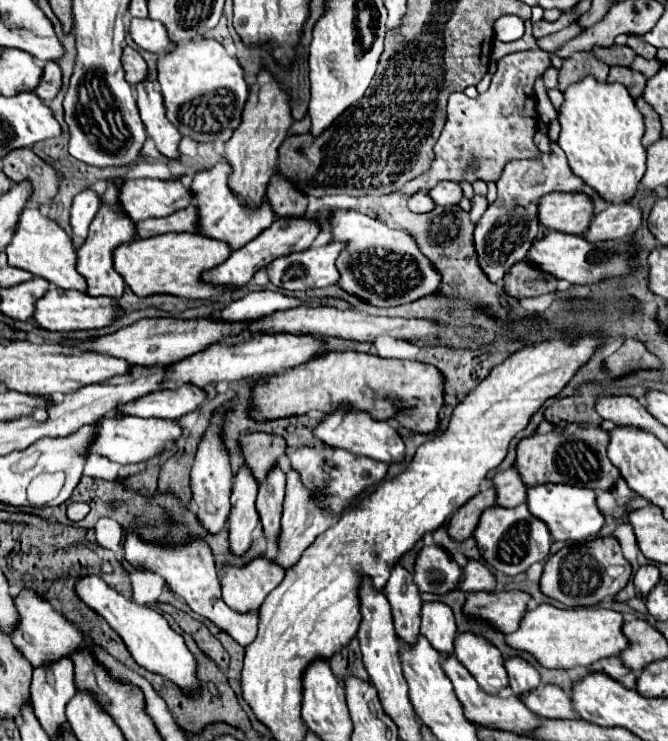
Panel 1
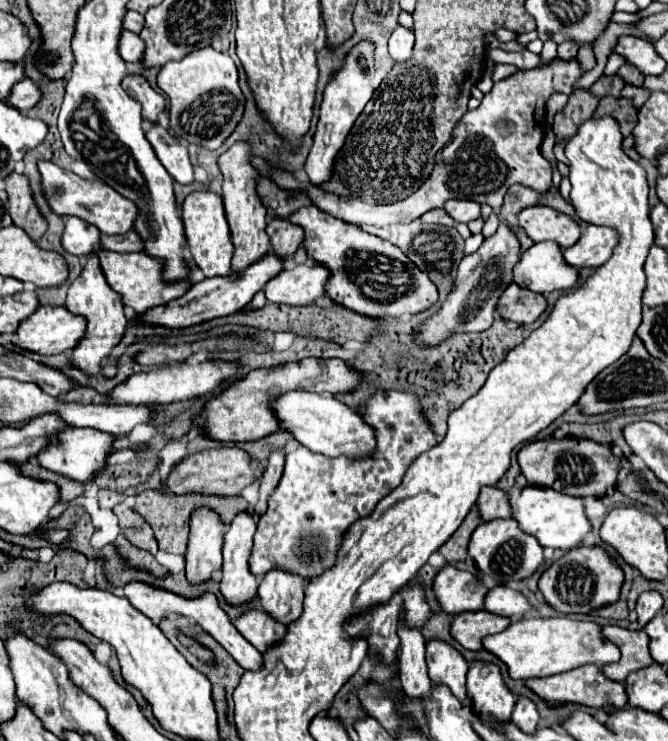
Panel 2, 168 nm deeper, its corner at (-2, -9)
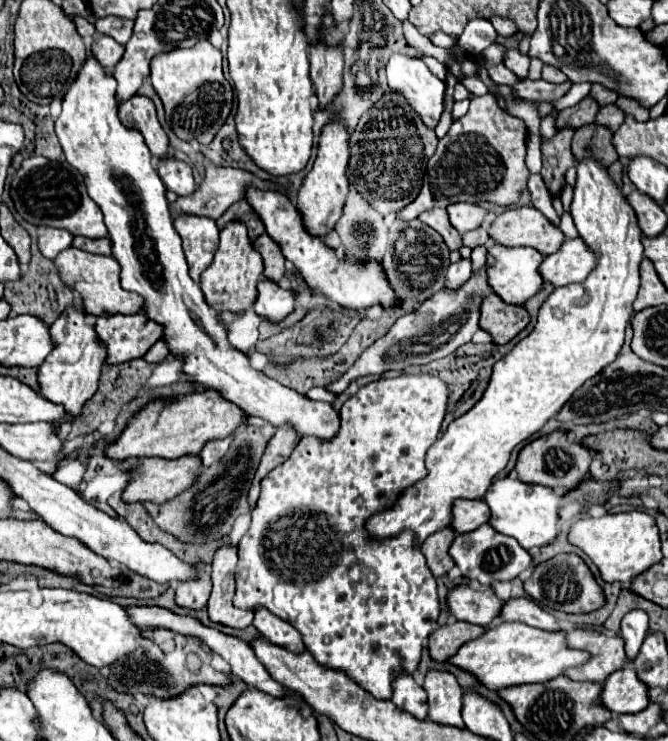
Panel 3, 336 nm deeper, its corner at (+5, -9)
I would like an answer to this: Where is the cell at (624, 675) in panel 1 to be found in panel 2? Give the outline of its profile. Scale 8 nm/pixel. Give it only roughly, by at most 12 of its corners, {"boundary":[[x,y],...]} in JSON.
{"boundary":[[593,664],[525,680],[549,706],[627,708],[625,686]]}

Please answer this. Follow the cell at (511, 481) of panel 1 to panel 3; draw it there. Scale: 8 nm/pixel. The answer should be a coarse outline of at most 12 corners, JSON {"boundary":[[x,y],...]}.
{"boundary":[[482,498],[454,502],[456,534],[472,532],[490,520]]}

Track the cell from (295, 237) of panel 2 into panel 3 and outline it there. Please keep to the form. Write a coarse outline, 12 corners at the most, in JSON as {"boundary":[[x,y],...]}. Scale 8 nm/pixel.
{"boundary":[[268,234],[254,240],[264,258],[264,276],[280,282],[286,258]]}

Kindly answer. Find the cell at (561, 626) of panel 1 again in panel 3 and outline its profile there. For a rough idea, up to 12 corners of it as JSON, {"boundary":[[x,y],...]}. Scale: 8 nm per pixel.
{"boundary":[[502,622],[452,664],[490,690],[548,682],[590,660],[566,632]]}

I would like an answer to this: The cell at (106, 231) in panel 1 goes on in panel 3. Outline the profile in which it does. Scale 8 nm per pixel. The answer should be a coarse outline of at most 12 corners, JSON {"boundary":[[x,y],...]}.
{"boundary":[[84,304],[52,324],[40,364],[44,398],[80,414],[96,392],[106,344]]}

